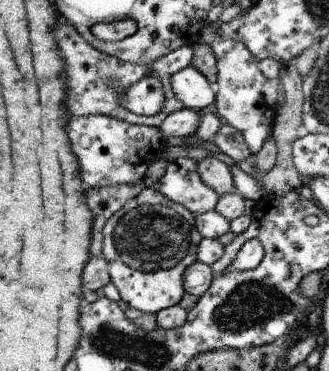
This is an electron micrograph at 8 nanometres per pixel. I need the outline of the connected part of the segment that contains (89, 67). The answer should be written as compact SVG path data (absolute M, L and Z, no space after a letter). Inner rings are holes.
M65 23L53 25L53 33L56 35L57 46L60 47L61 57L65 61L65 75L68 77L68 97L65 99L65 117L84 117L85 115L104 114L120 121L127 121L129 124L142 124L147 126L159 126L164 124L165 117L171 113L184 109L184 103L179 101L173 93L171 79L177 71L192 65L195 56L195 47L182 46L174 50L168 56L159 57L153 65L143 63L123 62L119 58L101 53L95 46L89 45L75 27ZM143 77L159 77L163 85L165 95L165 106L156 116L139 116L125 109L121 105L121 93L125 89L132 88L143 79Z

